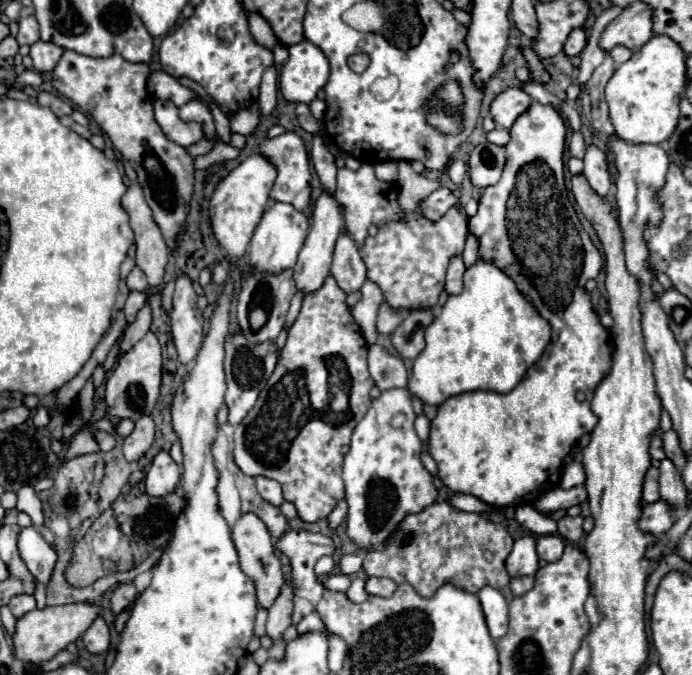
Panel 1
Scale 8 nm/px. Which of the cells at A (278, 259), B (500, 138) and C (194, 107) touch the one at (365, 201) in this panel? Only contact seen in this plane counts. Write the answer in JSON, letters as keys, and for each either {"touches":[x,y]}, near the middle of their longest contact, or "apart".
{"A":"apart","B":"apart","C":"apart"}

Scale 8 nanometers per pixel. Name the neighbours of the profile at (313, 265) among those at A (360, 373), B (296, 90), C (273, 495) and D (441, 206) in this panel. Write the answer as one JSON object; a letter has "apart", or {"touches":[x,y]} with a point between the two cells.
{"A":{"touches":[318,287]},"B":"apart","C":"apart","D":"apart"}

